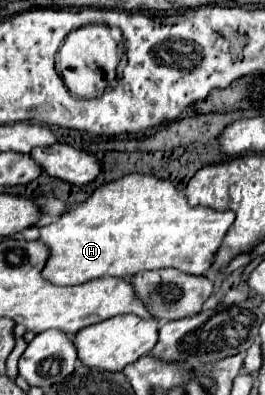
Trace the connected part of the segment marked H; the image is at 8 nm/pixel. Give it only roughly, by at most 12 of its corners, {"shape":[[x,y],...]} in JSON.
{"shape":[[129,174],[41,228],[43,278],[203,276],[235,214]]}

